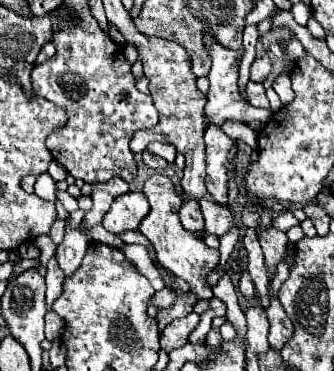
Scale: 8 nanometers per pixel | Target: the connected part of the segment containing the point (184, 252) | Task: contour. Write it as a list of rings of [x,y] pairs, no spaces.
[[[156,173],[152,175],[142,193],[146,195],[146,199],[150,201],[150,213],[148,217],[140,223],[138,231],[150,239],[150,243],[154,245],[156,249],[156,255],[158,255],[158,261],[164,269],[168,269],[172,275],[184,279],[190,289],[198,295],[198,299],[212,299],[212,285],[208,283],[208,273],[212,273],[216,267],[218,267],[218,249],[210,249],[202,239],[198,239],[196,235],[188,233],[182,223],[180,223],[180,217],[178,217],[178,211],[180,211],[180,195],[174,191],[174,185],[170,183],[168,177]]]

